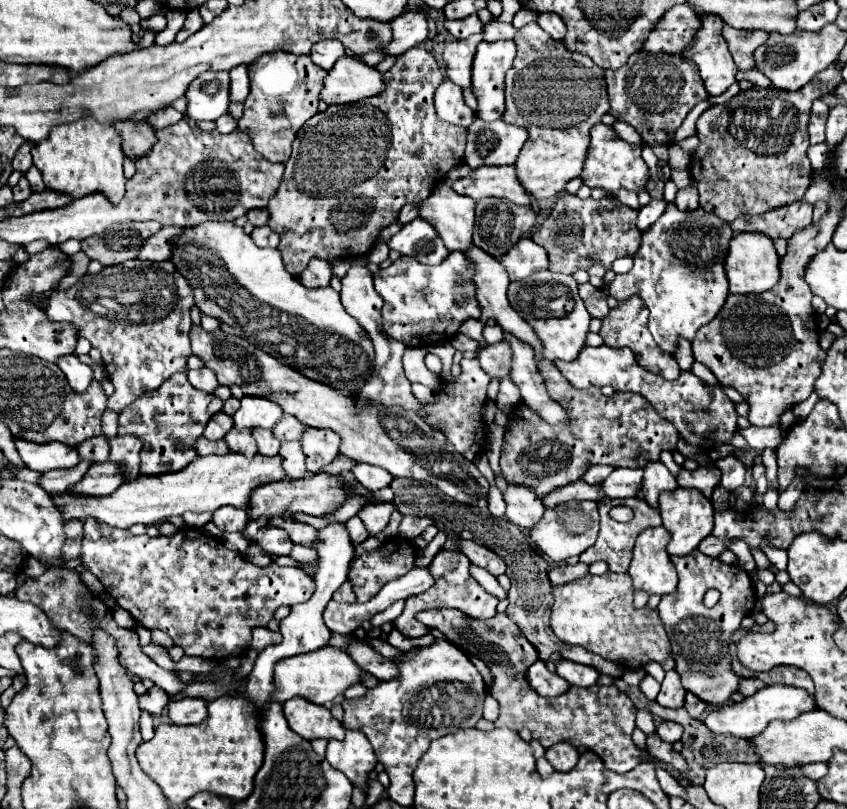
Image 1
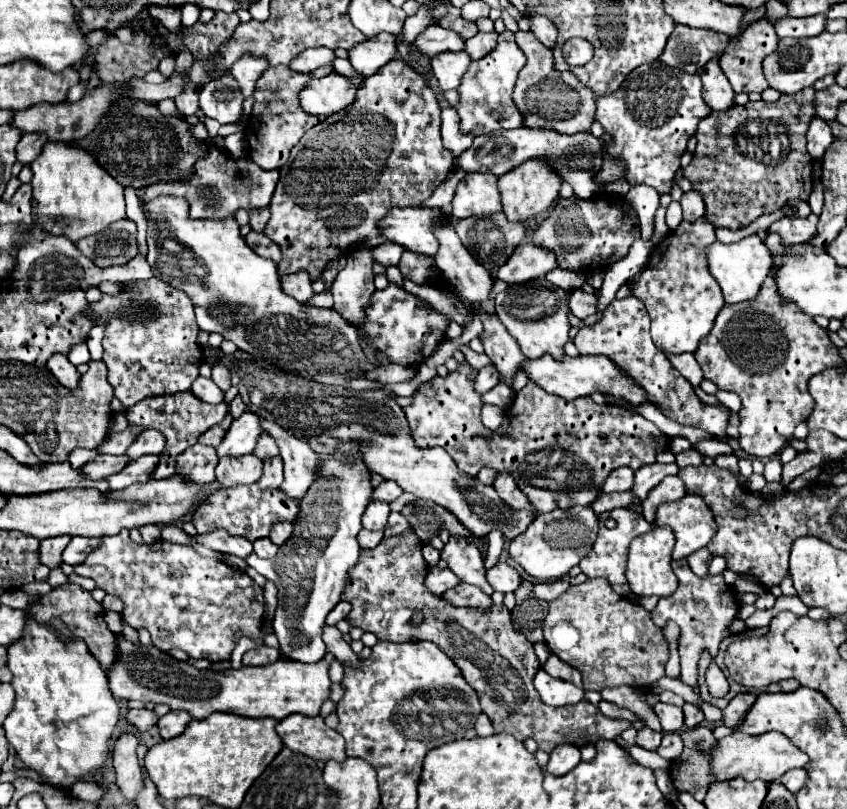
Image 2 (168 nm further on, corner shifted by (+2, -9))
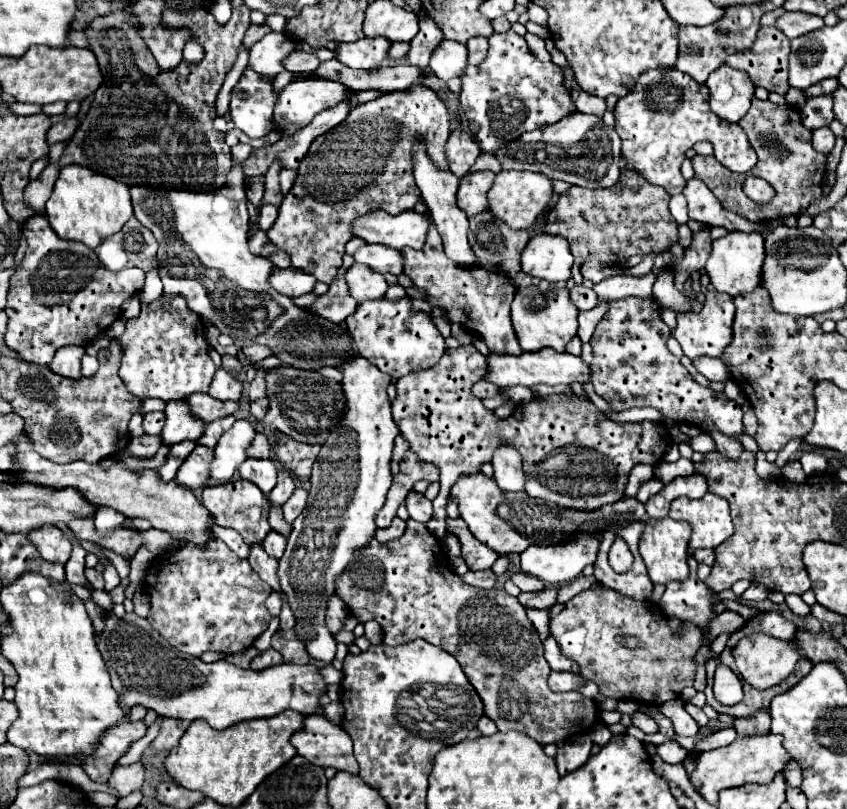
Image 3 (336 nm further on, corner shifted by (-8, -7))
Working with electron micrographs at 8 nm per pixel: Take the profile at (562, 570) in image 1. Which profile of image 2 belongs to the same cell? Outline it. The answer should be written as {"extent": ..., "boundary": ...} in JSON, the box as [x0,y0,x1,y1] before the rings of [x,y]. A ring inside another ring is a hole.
{"extent":[532,579,570,601],"boundary":[[[566,579],[554,581],[554,583],[536,583],[534,589],[532,589],[532,593],[534,593],[538,599],[542,599],[542,601],[552,601],[552,599],[556,599],[560,593],[564,593],[568,587],[570,587],[570,583],[568,583]]]}

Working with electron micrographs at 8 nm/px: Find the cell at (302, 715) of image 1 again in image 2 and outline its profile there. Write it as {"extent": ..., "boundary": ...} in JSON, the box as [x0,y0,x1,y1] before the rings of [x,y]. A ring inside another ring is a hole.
{"extent":[276,715,344,761],"boundary":[[[290,715],[276,725],[276,733],[282,743],[296,753],[302,753],[314,761],[344,761],[344,741],[342,735],[326,727],[324,719]]]}

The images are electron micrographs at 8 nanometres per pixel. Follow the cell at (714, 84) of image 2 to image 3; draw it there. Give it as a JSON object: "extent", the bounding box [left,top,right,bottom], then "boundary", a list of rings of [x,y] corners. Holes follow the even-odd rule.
{"extent":[706,63,754,123],"boundary":[[[726,63],[710,73],[706,87],[710,89],[710,109],[732,123],[746,115],[754,97],[754,85],[748,75],[728,67]]]}

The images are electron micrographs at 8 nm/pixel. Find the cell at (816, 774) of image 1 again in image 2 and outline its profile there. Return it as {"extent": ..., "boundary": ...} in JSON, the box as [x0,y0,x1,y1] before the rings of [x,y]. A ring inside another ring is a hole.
{"extent":[780,769,806,793],"boundary":[[[790,769],[790,771],[786,771],[786,775],[780,777],[780,783],[784,783],[788,791],[796,793],[806,783],[806,771],[804,769]]]}

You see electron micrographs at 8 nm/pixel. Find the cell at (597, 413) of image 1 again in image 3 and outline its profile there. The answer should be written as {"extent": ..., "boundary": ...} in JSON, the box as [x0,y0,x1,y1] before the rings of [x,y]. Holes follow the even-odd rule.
{"extent":[392,345,672,543],"boundary":[[[462,345],[460,349],[452,349],[450,353],[446,353],[436,367],[430,367],[428,371],[418,371],[416,375],[404,375],[396,383],[398,397],[396,401],[392,401],[392,413],[400,435],[410,443],[410,451],[414,451],[422,461],[428,461],[440,469],[442,489],[432,501],[434,515],[428,529],[436,533],[434,536],[441,543],[445,542],[448,534],[448,501],[444,501],[444,491],[448,491],[448,487],[452,487],[452,483],[456,483],[462,473],[478,473],[484,463],[492,461],[492,455],[500,445],[512,445],[522,455],[528,495],[556,503],[562,509],[596,511],[624,497],[628,471],[636,463],[660,463],[666,447],[672,443],[670,431],[662,423],[616,423],[608,419],[602,411],[598,411],[592,401],[580,399],[574,393],[534,397],[528,403],[516,405],[514,413],[508,419],[498,419],[470,391],[472,385],[484,377],[486,367],[486,357],[474,345]],[[562,447],[564,451],[572,451],[578,457],[574,461],[570,459],[568,467],[586,467],[586,463],[590,463],[586,455],[588,451],[596,451],[602,455],[604,481],[600,481],[600,493],[578,495],[578,483],[570,483],[574,485],[574,491],[554,491],[554,475],[538,475],[538,463],[548,459]]]}

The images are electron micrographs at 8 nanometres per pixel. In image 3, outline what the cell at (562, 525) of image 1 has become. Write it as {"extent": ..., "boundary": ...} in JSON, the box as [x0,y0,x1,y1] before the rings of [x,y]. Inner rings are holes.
{"extent":[520,521,600,585],"boundary":[[[588,521],[578,523],[578,531],[568,541],[550,543],[550,545],[544,545],[544,547],[536,547],[536,545],[528,547],[524,553],[520,553],[522,571],[546,581],[548,585],[560,585],[560,583],[568,583],[572,579],[576,579],[586,565],[592,565],[596,561],[596,555],[598,555],[600,533],[592,531],[590,525],[592,523],[588,523]]]}

